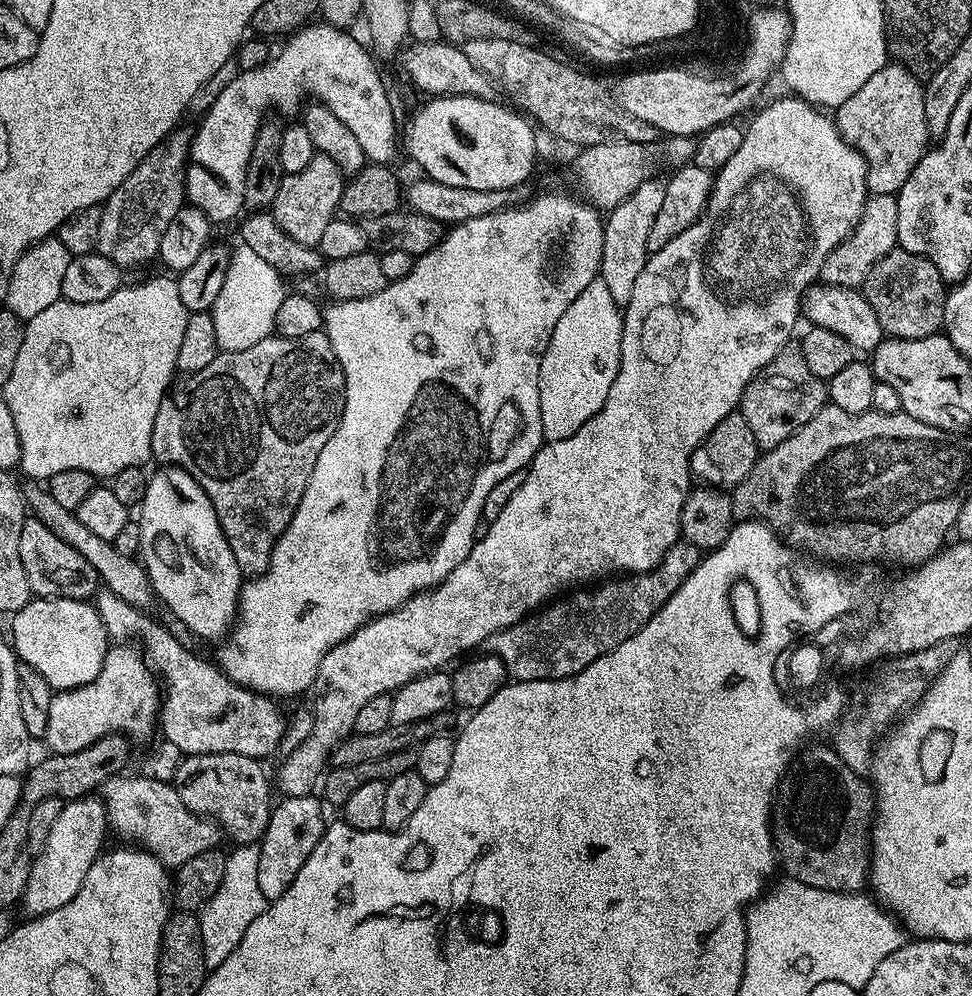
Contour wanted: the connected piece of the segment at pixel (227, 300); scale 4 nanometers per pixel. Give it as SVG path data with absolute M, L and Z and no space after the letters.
M240 244L236 248L231 251L226 279L211 311L217 344L226 352L246 350L270 336L275 331L276 313L286 295L285 281L280 273L250 247Z

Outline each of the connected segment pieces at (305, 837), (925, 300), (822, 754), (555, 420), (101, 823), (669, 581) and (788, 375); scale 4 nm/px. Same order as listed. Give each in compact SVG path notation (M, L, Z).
M315 795L306 796L284 796L283 799L273 807L272 817L266 826L263 836L258 843L260 853L258 854L258 886L262 894L271 902L282 898L286 890L290 890L290 882L298 878L298 870L306 866L306 858L318 846L326 827L324 812L320 809L321 801L315 800Z
M902 247L893 248L886 258L874 262L870 274L866 274L862 285L866 302L870 302L870 310L878 317L882 330L889 337L898 340L913 340L937 335L944 326L944 297L946 295L946 282L938 274L934 262L922 258L918 254L910 254Z
M809 743L780 781L772 805L772 843L791 879L822 890L858 892L870 880L874 788L838 758L835 748L820 743Z
M599 278L590 282L570 302L566 314L558 318L538 370L538 402L545 441L570 438L602 410L606 394L610 394L610 386L618 378L623 329L621 305L614 302L606 282Z
M89 794L69 799L65 803L62 814L58 814L50 835L46 837L46 846L32 861L22 897L22 905L29 917L50 914L50 910L66 906L66 902L70 902L70 898L82 890L82 882L86 882L90 866L94 866L94 862L102 855L104 835L107 837L109 832L103 799Z
M677 542L664 555L659 568L652 568L648 572L624 574L619 578L609 579L599 586L573 591L525 616L514 626L494 633L486 641L487 651L505 663L505 670L508 671L508 675L513 681L557 680L578 674L583 668L590 666L590 662L602 658L602 654L614 650L619 644L626 642L626 638L630 638L642 626L646 626L646 622L650 622L653 614L668 601L672 591L696 569L701 559L701 549L687 542Z
M793 338L788 341L788 347L781 350L762 371L748 383L746 390L740 399L739 413L746 418L746 426L750 426L750 434L754 434L754 442L757 449L767 450L786 442L790 434L797 432L818 410L826 403L826 384L815 376L806 366L806 358L802 358L799 339Z

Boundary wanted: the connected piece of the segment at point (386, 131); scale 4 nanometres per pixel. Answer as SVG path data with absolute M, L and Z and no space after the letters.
M312 22L299 29L287 41L289 44L258 70L235 73L236 77L213 98L208 113L192 132L188 167L184 169L184 194L191 207L202 210L213 222L235 221L244 208L250 150L254 150L254 138L267 112L272 107L280 112L292 112L297 107L297 111L305 103L307 92L312 95L309 97L334 110L334 115L354 133L354 138L358 138L371 163L393 163L396 116L388 101L388 88L372 61L373 53L367 47L364 49L352 34L333 24Z

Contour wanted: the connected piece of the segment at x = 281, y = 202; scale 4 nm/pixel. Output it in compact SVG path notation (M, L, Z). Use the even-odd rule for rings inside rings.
M317 154L310 166L282 178L278 194L274 194L270 205L273 218L286 230L289 241L305 246L319 245L322 234L331 220L337 219L342 190L346 177L330 158Z

